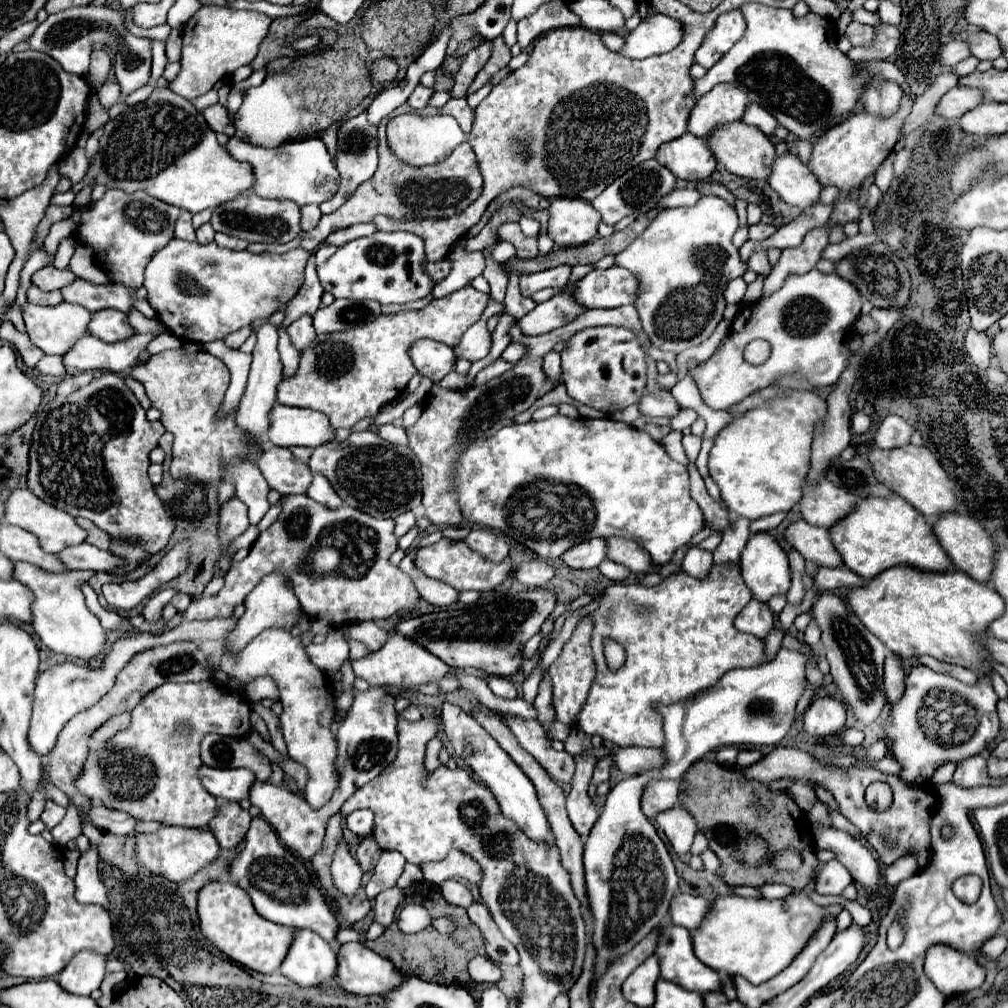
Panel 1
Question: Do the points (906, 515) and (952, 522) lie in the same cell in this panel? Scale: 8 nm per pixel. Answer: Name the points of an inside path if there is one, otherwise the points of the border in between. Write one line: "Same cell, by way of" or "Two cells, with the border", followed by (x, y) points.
Two cells, with the border (930, 520), (932, 532), (938, 539), (940, 546), (950, 557), (953, 567)

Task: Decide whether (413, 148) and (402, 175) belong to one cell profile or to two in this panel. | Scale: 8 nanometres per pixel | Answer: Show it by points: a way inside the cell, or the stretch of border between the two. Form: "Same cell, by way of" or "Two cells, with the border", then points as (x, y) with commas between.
Two cells, with the border (387, 126), (385, 133), (388, 148), (405, 165), (424, 167), (442, 163), (446, 158), (449, 158), (449, 155), (452, 155), (453, 151)

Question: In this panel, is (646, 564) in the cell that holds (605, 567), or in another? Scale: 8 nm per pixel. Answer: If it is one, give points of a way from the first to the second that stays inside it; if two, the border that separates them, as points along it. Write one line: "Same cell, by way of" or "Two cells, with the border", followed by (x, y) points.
Two cells, with the border (605, 559), (613, 560), (614, 562), (622, 564), (622, 566), (627, 566), (631, 570), (631, 572)

